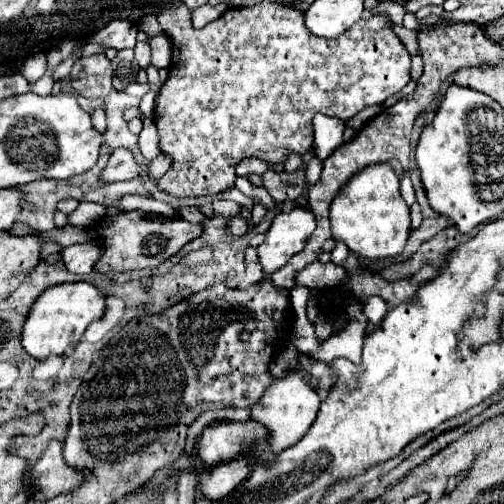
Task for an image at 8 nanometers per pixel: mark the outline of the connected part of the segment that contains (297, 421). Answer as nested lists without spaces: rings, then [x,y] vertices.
[[[287,369],[283,377],[275,379],[267,391],[263,393],[263,397],[259,399],[259,403],[253,405],[251,409],[251,417],[259,423],[263,423],[267,429],[271,429],[273,441],[271,441],[271,449],[273,451],[281,451],[287,449],[291,445],[295,445],[311,427],[311,423],[315,421],[315,415],[319,411],[319,395],[317,391],[311,387],[311,383],[305,377],[305,371],[301,369]]]

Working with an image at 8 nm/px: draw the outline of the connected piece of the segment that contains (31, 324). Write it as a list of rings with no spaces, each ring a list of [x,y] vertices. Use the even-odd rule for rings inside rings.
[[[77,281],[65,283],[59,287],[51,287],[51,291],[43,291],[37,299],[35,307],[31,307],[25,327],[23,327],[23,347],[25,351],[43,361],[47,357],[63,357],[67,355],[83,337],[87,325],[95,319],[101,319],[105,313],[105,295],[91,283]]]

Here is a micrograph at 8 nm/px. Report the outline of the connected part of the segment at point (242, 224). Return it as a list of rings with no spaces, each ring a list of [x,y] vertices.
[[[233,217],[233,219],[227,223],[227,233],[233,235],[233,237],[241,237],[245,231],[247,231],[247,221],[241,219],[241,217]]]

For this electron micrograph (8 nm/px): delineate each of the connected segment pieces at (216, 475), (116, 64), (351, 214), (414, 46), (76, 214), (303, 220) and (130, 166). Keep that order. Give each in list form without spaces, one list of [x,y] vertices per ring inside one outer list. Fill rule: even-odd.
[[[241,457],[231,463],[223,463],[223,467],[197,477],[197,489],[207,499],[223,499],[223,495],[231,493],[245,477],[249,475],[249,459]]]
[[[121,49],[117,57],[111,61],[113,67],[113,87],[123,93],[131,83],[137,81],[137,63],[133,57],[133,49]]]
[[[379,163],[379,167],[367,167],[367,171],[359,171],[347,187],[343,187],[343,195],[331,203],[331,235],[337,243],[345,243],[353,255],[359,255],[367,261],[391,259],[401,255],[409,233],[409,205],[403,201],[399,193],[399,177],[393,167],[387,163]]]
[[[393,25],[393,31],[397,33],[397,37],[403,41],[403,45],[407,47],[407,51],[411,55],[419,55],[419,37],[417,37],[417,31],[411,31],[403,25]]]
[[[81,202],[78,207],[68,215],[68,223],[73,226],[91,226],[105,215],[105,207],[93,202]]]
[[[295,207],[289,213],[279,213],[265,233],[265,241],[257,247],[263,273],[271,275],[285,267],[305,247],[313,229],[315,217],[307,209]]]
[[[115,149],[109,157],[107,167],[101,171],[103,183],[115,183],[115,181],[129,181],[141,173],[141,167],[135,163],[129,149]]]

